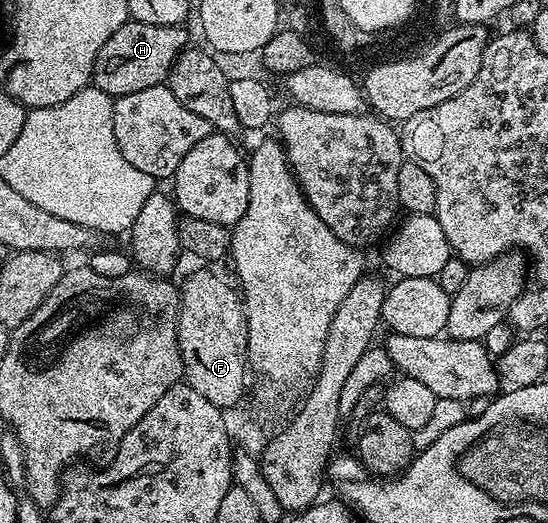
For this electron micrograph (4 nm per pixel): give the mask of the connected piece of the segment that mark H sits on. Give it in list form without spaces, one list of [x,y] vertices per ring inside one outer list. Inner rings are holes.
[[[132,20],[124,22],[119,32],[115,32],[115,36],[111,36],[107,44],[99,48],[99,56],[95,56],[93,65],[92,85],[107,92],[112,99],[162,85],[168,79],[177,58],[190,45],[185,29],[184,25],[160,26]]]

